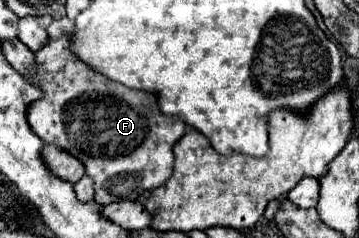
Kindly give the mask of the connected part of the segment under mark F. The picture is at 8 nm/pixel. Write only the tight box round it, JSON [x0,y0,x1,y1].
[27,17,185,205]

